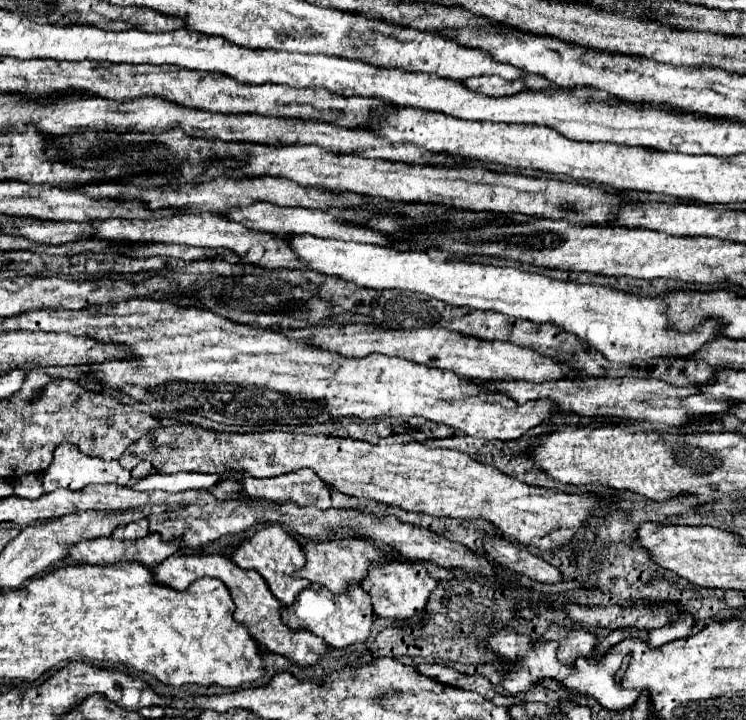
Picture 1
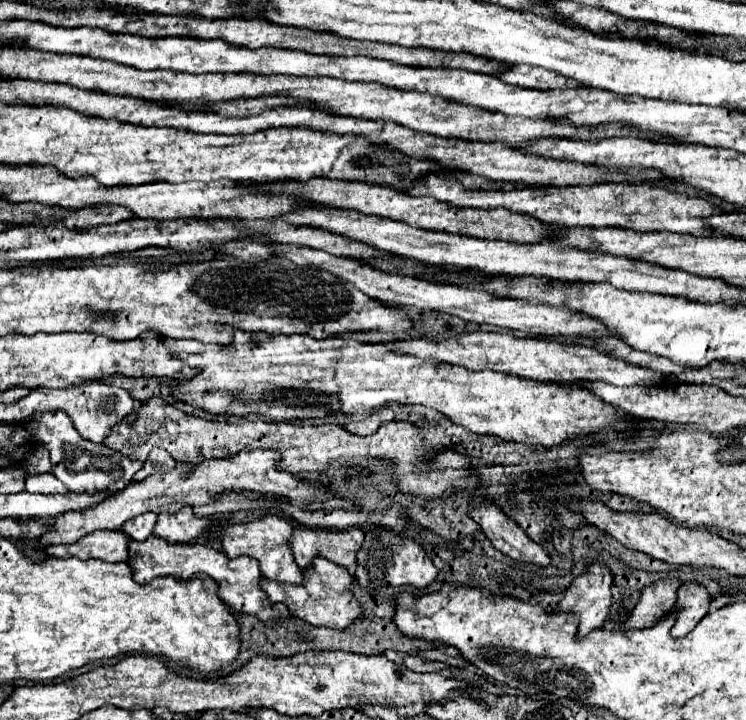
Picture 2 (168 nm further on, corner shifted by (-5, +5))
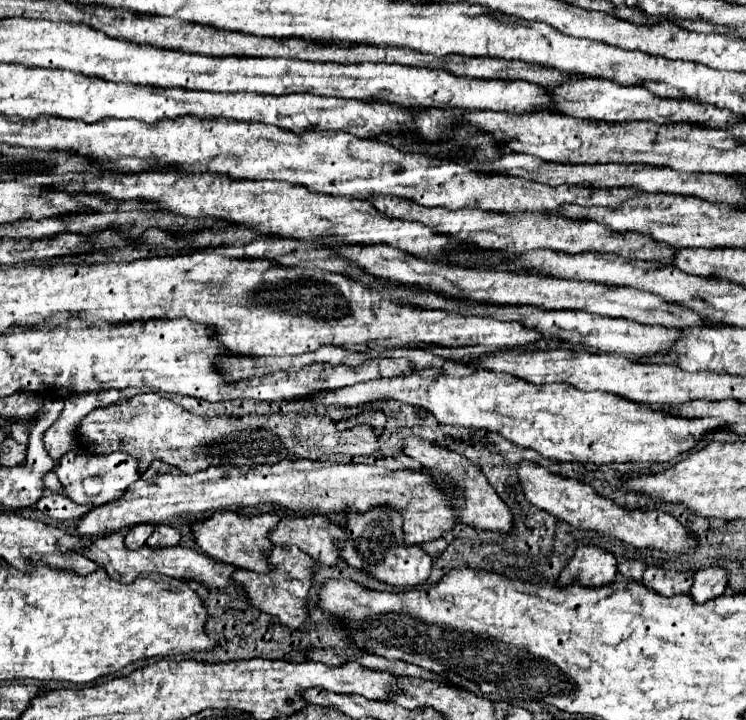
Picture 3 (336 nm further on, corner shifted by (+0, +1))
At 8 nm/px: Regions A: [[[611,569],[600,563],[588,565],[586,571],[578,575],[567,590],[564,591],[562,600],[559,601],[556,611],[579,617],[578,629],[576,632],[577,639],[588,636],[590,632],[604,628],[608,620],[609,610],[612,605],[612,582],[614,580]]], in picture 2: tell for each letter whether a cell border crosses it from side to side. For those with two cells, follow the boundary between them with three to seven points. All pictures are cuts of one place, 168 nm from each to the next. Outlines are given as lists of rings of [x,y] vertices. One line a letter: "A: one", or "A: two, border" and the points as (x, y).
A: one

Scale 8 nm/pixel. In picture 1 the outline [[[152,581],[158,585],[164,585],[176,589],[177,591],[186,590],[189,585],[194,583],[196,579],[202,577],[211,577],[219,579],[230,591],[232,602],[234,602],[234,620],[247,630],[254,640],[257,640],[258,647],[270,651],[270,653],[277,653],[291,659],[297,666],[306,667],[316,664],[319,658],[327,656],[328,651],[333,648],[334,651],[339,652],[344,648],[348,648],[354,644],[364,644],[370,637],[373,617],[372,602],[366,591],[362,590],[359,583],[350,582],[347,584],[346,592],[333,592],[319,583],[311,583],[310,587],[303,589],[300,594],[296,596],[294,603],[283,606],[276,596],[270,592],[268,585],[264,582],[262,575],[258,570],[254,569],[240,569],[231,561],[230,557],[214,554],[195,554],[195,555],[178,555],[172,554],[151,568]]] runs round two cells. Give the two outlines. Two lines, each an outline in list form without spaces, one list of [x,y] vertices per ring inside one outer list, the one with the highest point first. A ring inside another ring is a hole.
[[[172,554],[151,568],[152,581],[158,585],[164,585],[176,589],[186,590],[196,579],[211,577],[219,579],[230,591],[232,602],[234,602],[234,620],[247,630],[254,640],[257,640],[258,647],[277,653],[291,659],[297,666],[306,667],[316,664],[319,658],[327,656],[331,649],[322,638],[318,638],[314,633],[302,629],[292,629],[284,624],[281,619],[283,603],[280,603],[276,596],[270,592],[268,585],[264,582],[258,570],[240,569],[231,561],[230,557],[214,554],[178,555]]]
[[[355,582],[347,584],[346,592],[333,592],[319,583],[311,583],[310,587],[296,596],[294,603],[283,606],[281,611],[281,619],[288,627],[314,633],[336,652],[367,642],[373,617],[375,614],[370,597]]]

